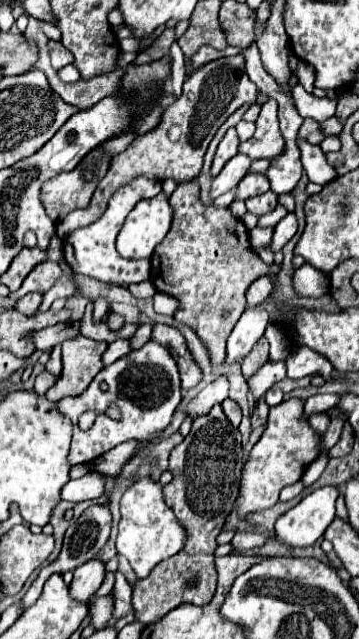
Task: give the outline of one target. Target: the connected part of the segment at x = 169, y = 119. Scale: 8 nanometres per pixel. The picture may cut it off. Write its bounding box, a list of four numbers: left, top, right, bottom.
[57,55,257,237]

